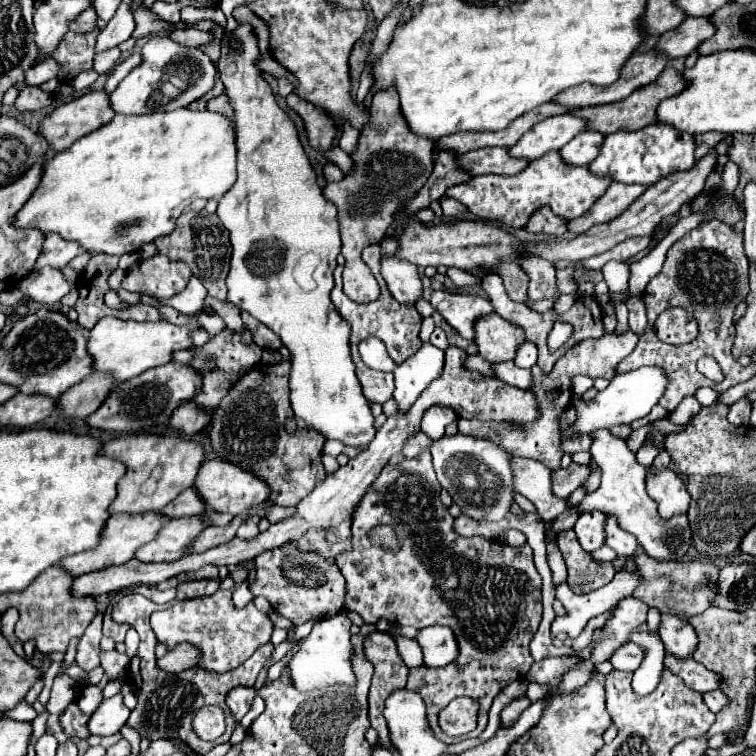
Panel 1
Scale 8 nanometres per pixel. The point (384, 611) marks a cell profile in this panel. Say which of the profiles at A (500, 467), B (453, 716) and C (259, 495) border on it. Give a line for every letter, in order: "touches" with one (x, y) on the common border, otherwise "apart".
A: touches (434, 469)
B: touches (448, 703)
C: apart

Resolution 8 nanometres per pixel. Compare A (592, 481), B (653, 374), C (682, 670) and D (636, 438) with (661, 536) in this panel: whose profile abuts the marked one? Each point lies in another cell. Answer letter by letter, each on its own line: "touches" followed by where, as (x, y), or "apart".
A: touches (599, 476)
B: touches (599, 430)
C: apart
D: touches (628, 447)

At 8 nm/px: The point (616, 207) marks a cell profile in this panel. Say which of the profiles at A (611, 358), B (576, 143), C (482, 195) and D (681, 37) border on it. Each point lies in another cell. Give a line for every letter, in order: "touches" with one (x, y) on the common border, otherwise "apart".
A: apart
B: apart
C: touches (591, 204)
D: apart

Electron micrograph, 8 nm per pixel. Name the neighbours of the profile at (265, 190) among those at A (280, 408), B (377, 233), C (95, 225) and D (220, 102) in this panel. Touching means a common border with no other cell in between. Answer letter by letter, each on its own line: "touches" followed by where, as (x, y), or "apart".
A: touches (289, 387)
B: touches (336, 216)
C: touches (236, 160)
D: touches (230, 104)

